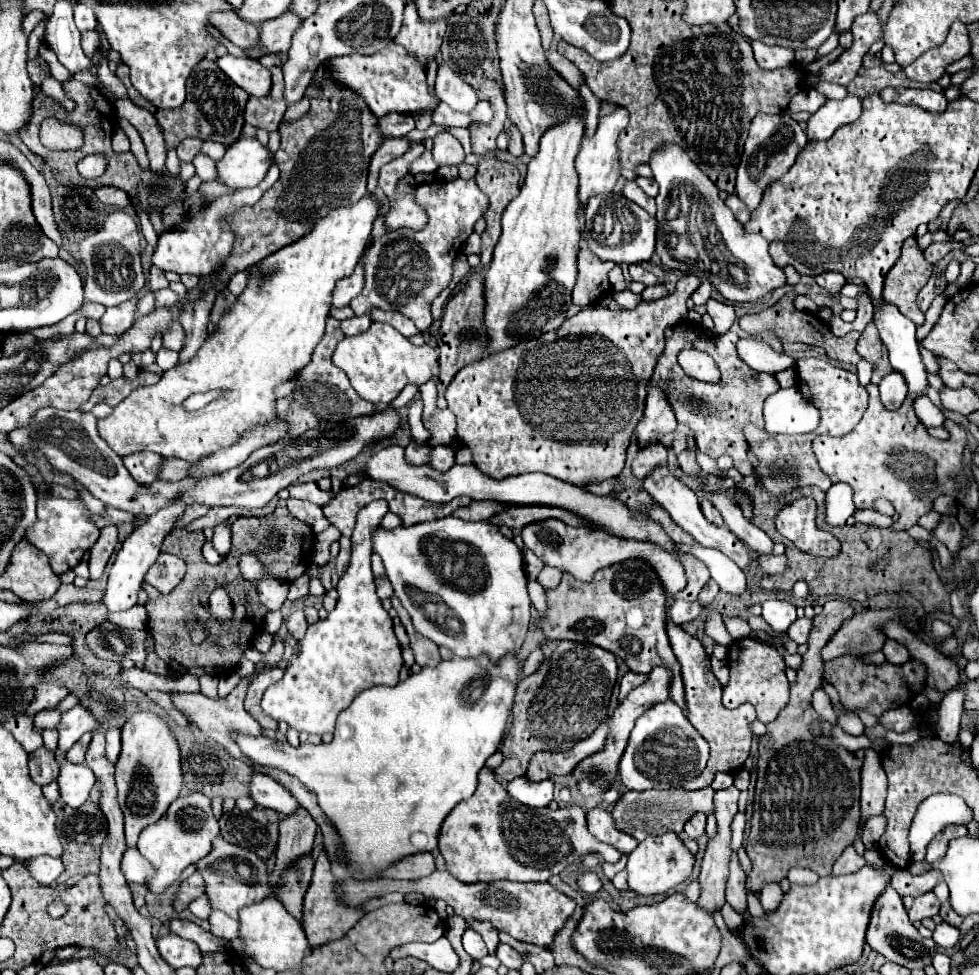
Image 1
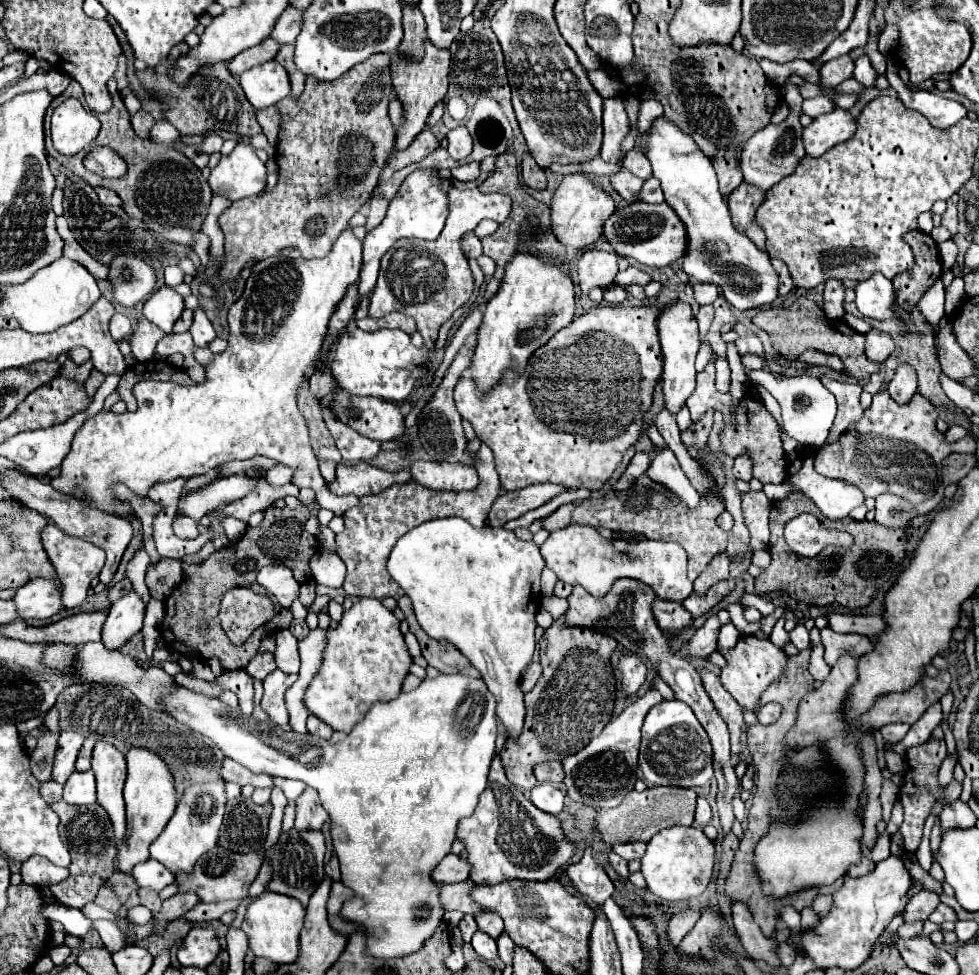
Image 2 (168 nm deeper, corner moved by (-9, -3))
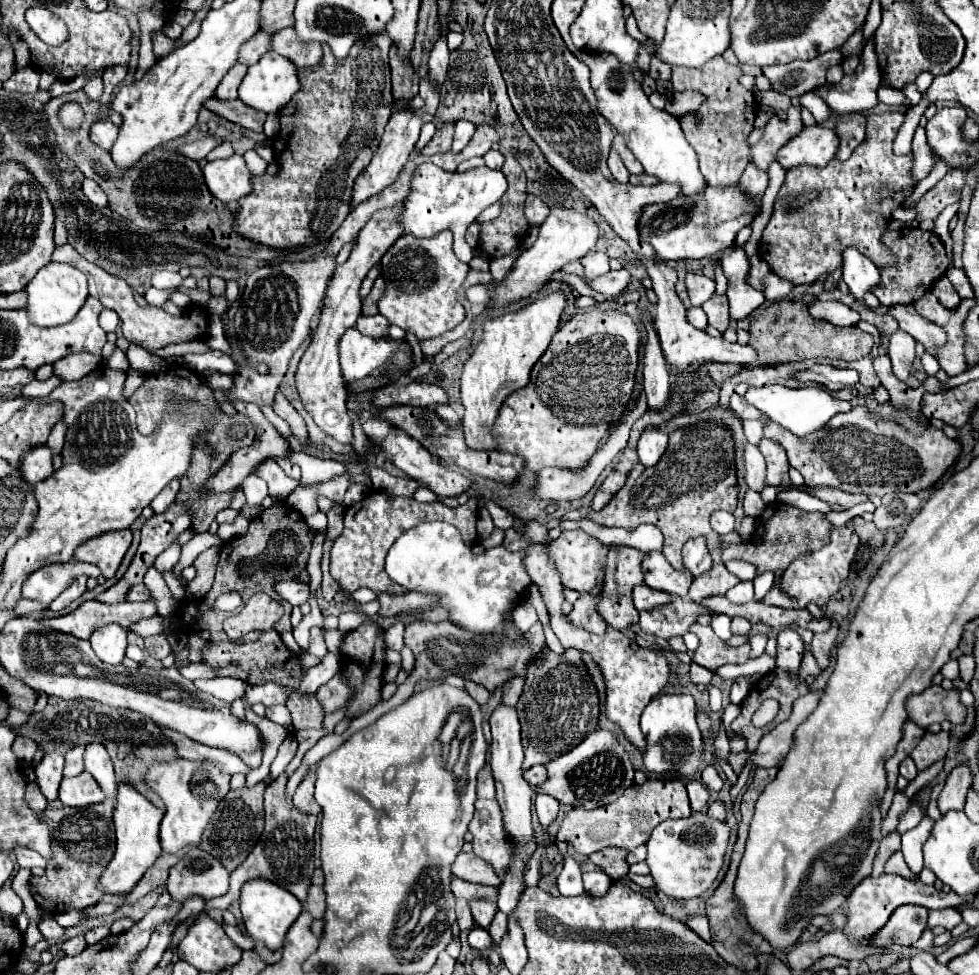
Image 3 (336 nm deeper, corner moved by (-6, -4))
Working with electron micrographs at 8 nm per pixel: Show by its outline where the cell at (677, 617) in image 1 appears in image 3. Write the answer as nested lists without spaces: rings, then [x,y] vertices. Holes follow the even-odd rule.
[[[714,561],[712,569],[708,573],[694,579],[694,583],[690,585],[688,599],[694,603],[700,603],[702,599],[708,599],[714,595],[724,595],[730,587],[734,587],[738,583],[740,583],[740,579],[734,577],[734,573],[730,573],[724,563]]]

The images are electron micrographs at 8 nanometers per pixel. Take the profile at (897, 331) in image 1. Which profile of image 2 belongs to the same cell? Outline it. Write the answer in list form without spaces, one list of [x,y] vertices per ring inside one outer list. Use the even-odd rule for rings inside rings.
[[[873,274],[871,278],[857,282],[855,286],[855,304],[861,314],[877,320],[897,318],[899,314],[891,308],[895,306],[893,284],[883,274]]]

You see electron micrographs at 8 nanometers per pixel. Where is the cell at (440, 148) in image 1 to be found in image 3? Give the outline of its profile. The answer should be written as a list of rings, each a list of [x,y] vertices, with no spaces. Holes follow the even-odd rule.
[[[456,121],[456,123],[454,123],[454,143],[452,143],[452,153],[460,153],[460,151],[468,145],[472,133],[474,133],[474,125],[472,125],[470,121]]]

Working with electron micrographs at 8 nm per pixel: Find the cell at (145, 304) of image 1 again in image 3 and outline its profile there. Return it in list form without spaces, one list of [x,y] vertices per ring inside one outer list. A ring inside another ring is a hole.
[[[52,375],[52,377],[46,379],[46,381],[34,379],[32,383],[28,383],[28,385],[22,389],[22,397],[46,397],[46,395],[50,395],[60,383],[62,383],[62,379],[56,377],[56,375]]]

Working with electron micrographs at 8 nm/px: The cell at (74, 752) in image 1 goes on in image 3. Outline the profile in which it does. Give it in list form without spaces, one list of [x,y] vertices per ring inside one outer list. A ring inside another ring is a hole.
[[[76,745],[66,753],[64,777],[74,777],[84,771],[84,749],[86,749],[86,745]]]

